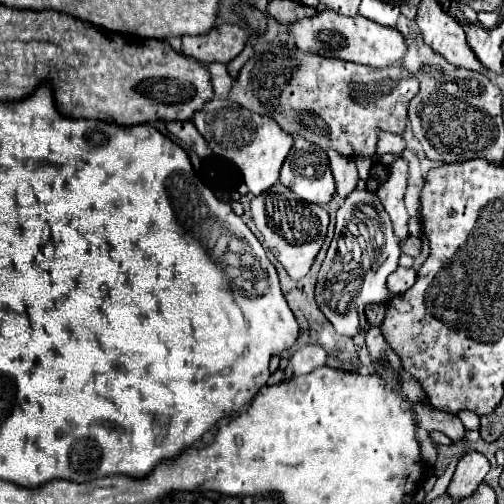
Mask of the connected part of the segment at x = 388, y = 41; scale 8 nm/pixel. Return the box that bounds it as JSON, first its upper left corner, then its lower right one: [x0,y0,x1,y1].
[287,9,405,67]

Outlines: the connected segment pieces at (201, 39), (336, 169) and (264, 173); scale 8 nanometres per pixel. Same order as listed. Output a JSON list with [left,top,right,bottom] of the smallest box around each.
[[183,23,249,63],[327,149,359,199],[193,99,293,195]]

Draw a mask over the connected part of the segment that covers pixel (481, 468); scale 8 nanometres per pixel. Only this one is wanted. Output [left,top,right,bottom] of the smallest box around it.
[447,451,489,501]

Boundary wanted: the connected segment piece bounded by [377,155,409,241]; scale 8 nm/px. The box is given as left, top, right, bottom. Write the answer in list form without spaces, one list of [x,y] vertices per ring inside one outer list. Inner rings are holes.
[[[399,155],[399,159],[389,167],[387,181],[377,189],[377,197],[383,203],[385,211],[389,213],[389,217],[393,221],[395,235],[397,235],[399,241],[403,241],[403,239],[409,237],[409,231],[407,231],[409,213],[407,213],[405,203],[403,203],[405,189],[407,189],[407,173],[409,173],[409,165]]]

